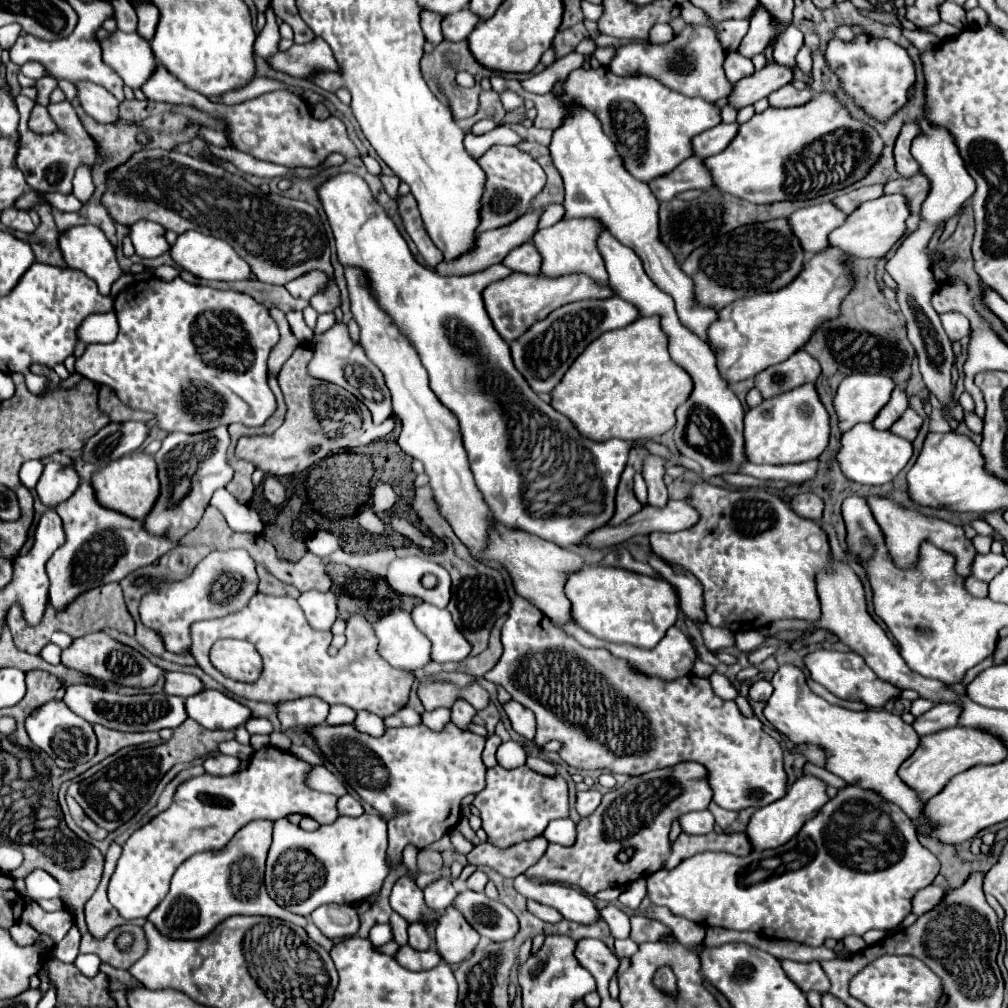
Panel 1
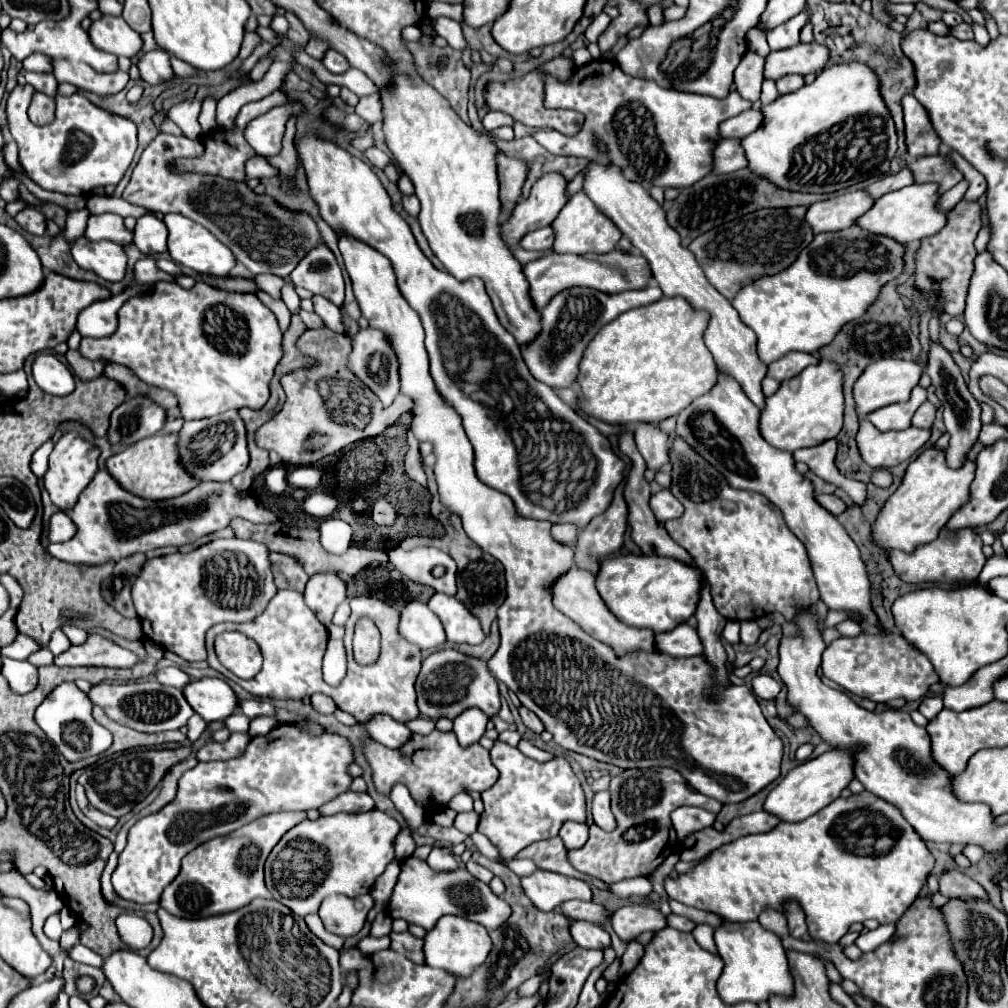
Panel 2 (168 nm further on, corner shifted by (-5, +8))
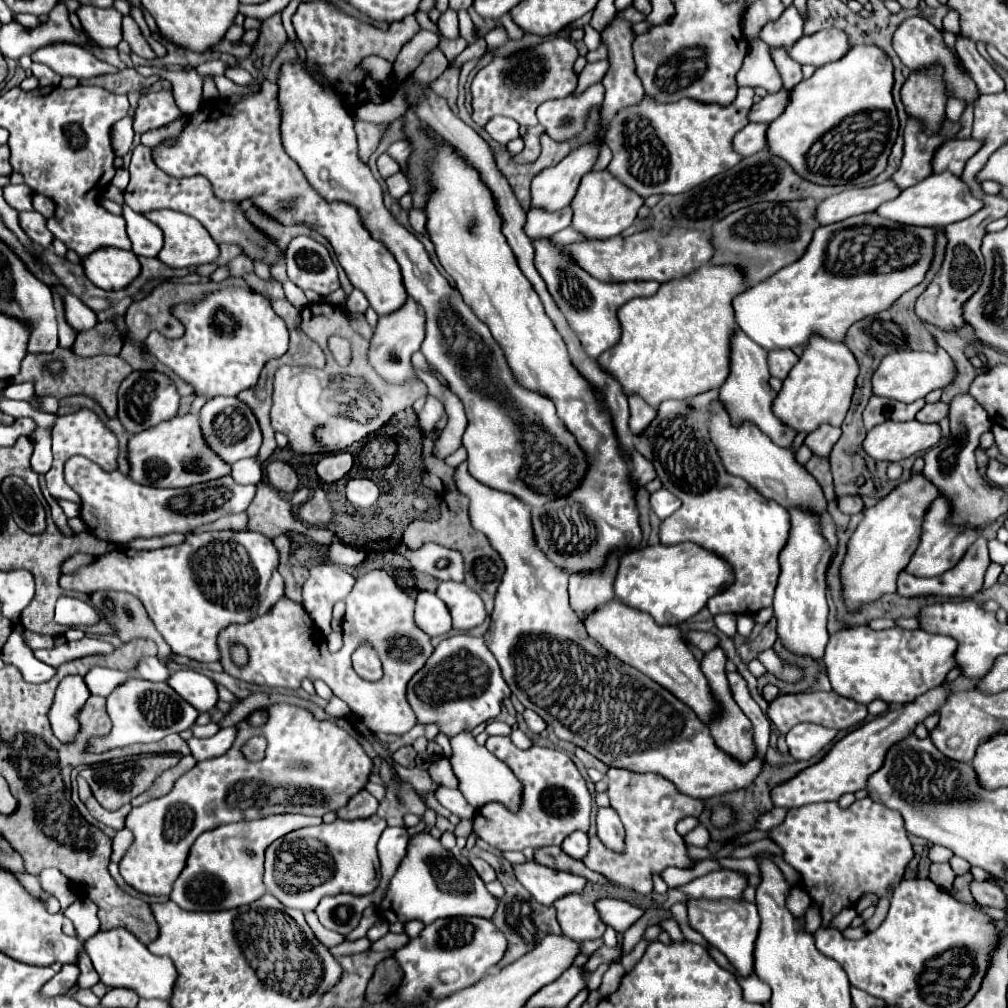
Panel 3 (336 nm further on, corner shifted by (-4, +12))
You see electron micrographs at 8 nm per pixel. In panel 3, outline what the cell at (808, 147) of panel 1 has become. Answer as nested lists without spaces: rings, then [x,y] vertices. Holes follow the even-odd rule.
[[[852,46],[840,60],[816,68],[808,80],[802,80],[790,90],[784,112],[768,124],[766,150],[786,160],[798,176],[814,184],[858,186],[870,182],[886,170],[888,156],[898,136],[898,116],[890,96],[894,84],[892,70],[890,58],[878,46]]]

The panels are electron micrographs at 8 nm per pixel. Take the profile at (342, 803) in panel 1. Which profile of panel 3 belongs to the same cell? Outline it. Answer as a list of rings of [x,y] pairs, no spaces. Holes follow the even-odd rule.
[[[360,790],[356,796],[352,796],[352,800],[348,800],[348,804],[344,808],[340,808],[336,812],[336,816],[344,818],[344,820],[368,818],[368,816],[376,814],[376,810],[378,810],[378,800],[370,792]]]

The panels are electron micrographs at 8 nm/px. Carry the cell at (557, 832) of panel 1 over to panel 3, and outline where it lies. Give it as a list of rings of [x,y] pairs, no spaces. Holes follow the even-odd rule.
[[[572,832],[572,836],[564,838],[562,850],[572,858],[582,860],[588,852],[588,834],[586,832]]]

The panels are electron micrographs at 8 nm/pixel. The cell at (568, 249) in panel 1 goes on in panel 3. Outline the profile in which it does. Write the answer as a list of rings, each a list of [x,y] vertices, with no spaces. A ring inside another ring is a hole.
[[[600,170],[600,172],[588,172],[580,186],[578,192],[570,204],[572,208],[572,228],[586,236],[586,238],[594,238],[594,240],[606,240],[612,238],[616,234],[620,234],[622,230],[626,230],[638,214],[638,208],[644,204],[644,198],[640,198],[636,192],[628,190],[620,180],[616,180],[608,170]]]

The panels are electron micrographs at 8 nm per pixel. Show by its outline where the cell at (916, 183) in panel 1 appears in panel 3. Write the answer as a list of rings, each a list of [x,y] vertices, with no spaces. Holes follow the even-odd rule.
[[[946,140],[932,158],[932,170],[934,172],[952,172],[956,176],[962,176],[964,166],[968,158],[972,158],[982,148],[980,140]]]

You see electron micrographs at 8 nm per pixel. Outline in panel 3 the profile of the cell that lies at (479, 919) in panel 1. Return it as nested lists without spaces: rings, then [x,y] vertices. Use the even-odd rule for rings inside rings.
[[[416,834],[408,846],[408,854],[390,880],[388,892],[380,904],[380,918],[390,924],[410,920],[432,924],[438,918],[450,916],[492,918],[496,904],[498,900],[486,890],[484,882],[464,854],[444,850],[440,840],[434,840],[430,834]]]

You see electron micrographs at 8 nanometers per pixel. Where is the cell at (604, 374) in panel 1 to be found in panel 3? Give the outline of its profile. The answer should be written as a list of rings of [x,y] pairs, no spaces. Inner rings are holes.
[[[702,266],[682,280],[666,282],[654,296],[634,298],[618,310],[622,336],[618,344],[608,348],[608,352],[602,352],[596,362],[610,376],[616,376],[626,396],[640,396],[652,408],[658,408],[664,400],[686,400],[690,396],[716,390],[728,376],[730,338],[736,330],[732,298],[744,290],[742,274],[732,266]]]

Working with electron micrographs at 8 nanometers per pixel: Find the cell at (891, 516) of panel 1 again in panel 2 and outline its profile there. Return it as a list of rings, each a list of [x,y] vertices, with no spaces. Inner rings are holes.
[[[945,528],[933,544],[923,544],[913,554],[905,552],[889,552],[889,562],[895,574],[907,584],[921,582],[943,582],[943,584],[959,584],[977,580],[979,572],[985,566],[983,542],[977,532],[957,532],[957,536],[945,536]]]

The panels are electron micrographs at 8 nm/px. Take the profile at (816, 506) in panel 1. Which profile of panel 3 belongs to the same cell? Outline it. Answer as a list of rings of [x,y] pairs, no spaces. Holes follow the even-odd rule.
[[[840,496],[836,500],[838,500],[838,508],[844,514],[858,514],[864,508],[864,502],[862,502],[860,496]]]

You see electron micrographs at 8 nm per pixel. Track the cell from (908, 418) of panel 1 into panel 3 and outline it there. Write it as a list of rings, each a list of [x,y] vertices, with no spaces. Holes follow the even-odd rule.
[[[934,402],[934,404],[926,404],[926,406],[916,414],[916,420],[918,420],[918,422],[940,422],[946,414],[948,414],[948,404],[944,404],[944,402]]]

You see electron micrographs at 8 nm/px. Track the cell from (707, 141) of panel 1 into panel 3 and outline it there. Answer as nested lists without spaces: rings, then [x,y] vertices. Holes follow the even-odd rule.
[[[784,88],[780,92],[776,92],[776,94],[768,94],[758,104],[752,106],[752,112],[748,112],[748,120],[756,122],[756,124],[772,122],[784,110],[786,100],[788,100],[788,90],[784,90]]]

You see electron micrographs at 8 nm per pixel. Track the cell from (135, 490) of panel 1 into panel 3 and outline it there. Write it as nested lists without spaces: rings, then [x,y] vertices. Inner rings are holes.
[[[196,414],[176,416],[140,434],[134,434],[128,440],[128,464],[128,476],[132,480],[156,488],[184,488],[230,474],[230,466],[204,444]]]

